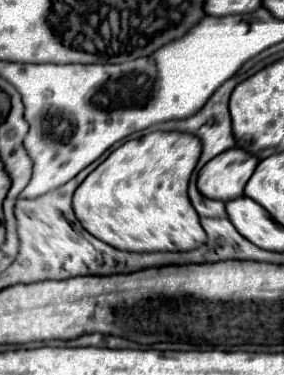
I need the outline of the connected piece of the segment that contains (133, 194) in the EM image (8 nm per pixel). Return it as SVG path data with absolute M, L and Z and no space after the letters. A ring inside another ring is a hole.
M152 132L138 140L128 140L116 148L74 192L74 214L78 222L98 240L126 252L186 252L206 242L200 216L188 198L188 180L200 158L202 144L186 132Z

